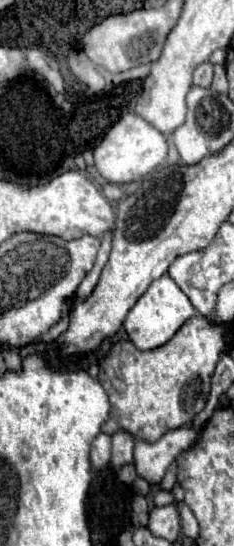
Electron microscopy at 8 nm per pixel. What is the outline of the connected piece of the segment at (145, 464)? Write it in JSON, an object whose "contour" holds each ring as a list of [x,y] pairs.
{"contour":[[[177,428],[161,436],[157,442],[139,440],[133,452],[137,476],[147,480],[151,486],[161,484],[169,464],[175,460],[177,454],[191,448],[191,444],[195,442],[195,436],[197,432],[193,428]]]}

